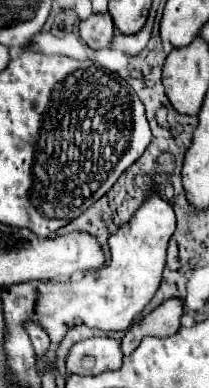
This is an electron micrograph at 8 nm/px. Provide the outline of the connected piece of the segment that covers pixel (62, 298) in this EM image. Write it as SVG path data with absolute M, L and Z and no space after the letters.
M149 196L135 216L109 236L109 264L99 270L85 272L79 280L37 286L35 314L37 322L51 338L51 354L63 336L77 324L105 332L119 332L131 326L133 318L147 306L161 282L167 242L173 230L175 214L171 204L163 202L159 196Z

